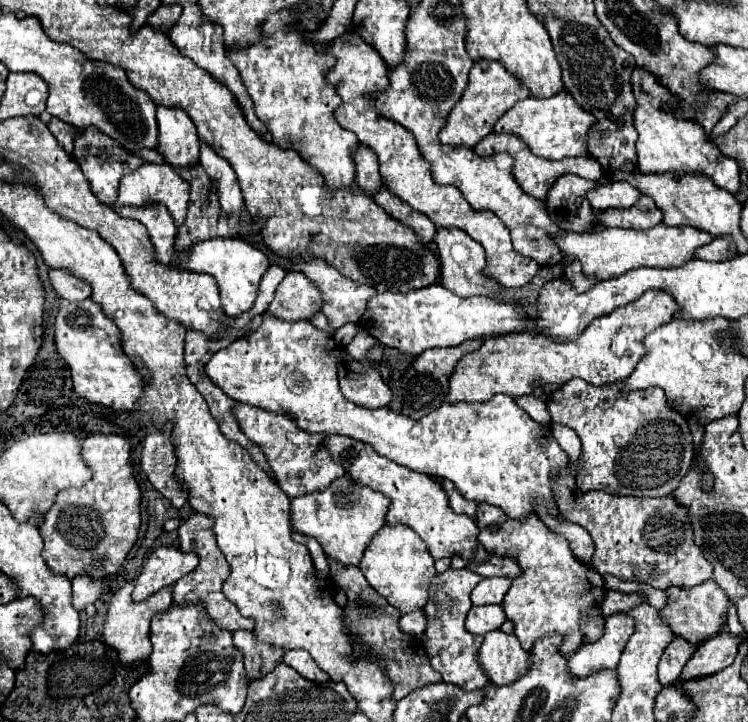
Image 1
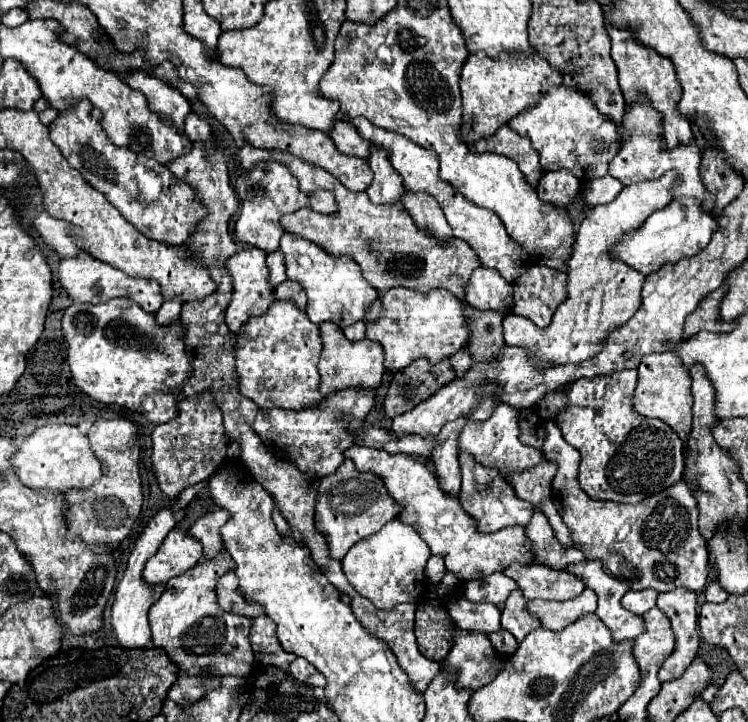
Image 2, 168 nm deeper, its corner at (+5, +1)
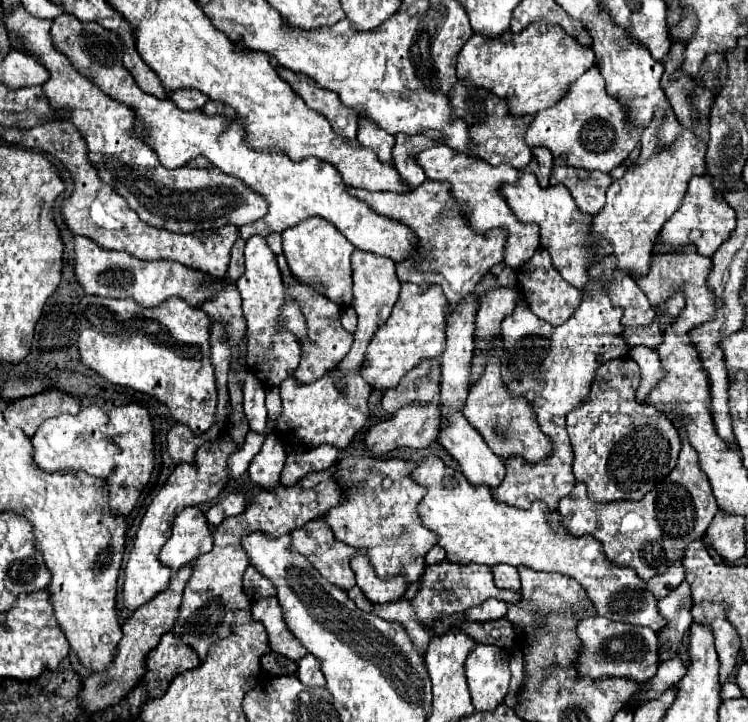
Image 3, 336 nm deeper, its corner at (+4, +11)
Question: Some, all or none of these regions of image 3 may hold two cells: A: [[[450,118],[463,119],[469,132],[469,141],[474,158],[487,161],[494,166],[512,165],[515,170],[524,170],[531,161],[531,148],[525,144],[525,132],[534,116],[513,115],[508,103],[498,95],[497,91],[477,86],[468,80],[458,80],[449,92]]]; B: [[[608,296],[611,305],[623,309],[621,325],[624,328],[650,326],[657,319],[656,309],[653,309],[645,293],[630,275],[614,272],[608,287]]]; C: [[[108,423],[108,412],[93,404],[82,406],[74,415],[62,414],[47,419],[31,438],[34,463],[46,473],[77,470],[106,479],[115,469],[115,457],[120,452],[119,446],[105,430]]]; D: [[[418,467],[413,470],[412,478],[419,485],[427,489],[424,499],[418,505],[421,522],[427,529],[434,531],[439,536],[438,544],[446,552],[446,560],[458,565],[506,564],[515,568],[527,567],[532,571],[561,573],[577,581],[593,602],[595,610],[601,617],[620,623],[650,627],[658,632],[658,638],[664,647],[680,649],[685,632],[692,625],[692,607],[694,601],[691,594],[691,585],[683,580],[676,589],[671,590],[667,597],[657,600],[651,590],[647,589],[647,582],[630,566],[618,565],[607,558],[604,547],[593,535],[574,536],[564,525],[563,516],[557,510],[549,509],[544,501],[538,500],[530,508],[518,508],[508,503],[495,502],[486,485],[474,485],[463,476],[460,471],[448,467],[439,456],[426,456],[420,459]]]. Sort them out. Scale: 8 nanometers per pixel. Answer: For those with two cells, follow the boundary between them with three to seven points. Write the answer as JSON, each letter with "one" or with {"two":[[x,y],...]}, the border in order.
{"A":"one","B":"one","C":"one","D":{"two":[[659,600],[657,603],[658,611],[665,623],[657,631]]}}

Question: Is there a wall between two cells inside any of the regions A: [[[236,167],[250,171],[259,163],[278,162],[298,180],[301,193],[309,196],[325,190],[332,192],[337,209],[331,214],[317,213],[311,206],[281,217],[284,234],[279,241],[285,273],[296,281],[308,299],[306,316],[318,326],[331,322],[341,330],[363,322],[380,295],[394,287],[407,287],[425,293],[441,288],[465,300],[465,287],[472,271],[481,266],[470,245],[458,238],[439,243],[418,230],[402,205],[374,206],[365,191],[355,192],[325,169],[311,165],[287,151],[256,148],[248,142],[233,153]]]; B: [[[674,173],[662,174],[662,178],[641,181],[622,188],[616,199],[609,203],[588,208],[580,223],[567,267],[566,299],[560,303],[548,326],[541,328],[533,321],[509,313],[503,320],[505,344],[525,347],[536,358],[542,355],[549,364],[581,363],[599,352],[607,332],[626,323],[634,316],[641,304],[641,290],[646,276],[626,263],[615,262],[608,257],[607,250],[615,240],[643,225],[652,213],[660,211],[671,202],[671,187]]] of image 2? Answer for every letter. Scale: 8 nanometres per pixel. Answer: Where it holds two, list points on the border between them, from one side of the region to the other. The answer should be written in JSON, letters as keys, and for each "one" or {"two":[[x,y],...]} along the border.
{"A":{"two":[[284,232],[308,238],[331,256],[351,258],[359,267],[363,278],[380,294]]},"B":"one"}

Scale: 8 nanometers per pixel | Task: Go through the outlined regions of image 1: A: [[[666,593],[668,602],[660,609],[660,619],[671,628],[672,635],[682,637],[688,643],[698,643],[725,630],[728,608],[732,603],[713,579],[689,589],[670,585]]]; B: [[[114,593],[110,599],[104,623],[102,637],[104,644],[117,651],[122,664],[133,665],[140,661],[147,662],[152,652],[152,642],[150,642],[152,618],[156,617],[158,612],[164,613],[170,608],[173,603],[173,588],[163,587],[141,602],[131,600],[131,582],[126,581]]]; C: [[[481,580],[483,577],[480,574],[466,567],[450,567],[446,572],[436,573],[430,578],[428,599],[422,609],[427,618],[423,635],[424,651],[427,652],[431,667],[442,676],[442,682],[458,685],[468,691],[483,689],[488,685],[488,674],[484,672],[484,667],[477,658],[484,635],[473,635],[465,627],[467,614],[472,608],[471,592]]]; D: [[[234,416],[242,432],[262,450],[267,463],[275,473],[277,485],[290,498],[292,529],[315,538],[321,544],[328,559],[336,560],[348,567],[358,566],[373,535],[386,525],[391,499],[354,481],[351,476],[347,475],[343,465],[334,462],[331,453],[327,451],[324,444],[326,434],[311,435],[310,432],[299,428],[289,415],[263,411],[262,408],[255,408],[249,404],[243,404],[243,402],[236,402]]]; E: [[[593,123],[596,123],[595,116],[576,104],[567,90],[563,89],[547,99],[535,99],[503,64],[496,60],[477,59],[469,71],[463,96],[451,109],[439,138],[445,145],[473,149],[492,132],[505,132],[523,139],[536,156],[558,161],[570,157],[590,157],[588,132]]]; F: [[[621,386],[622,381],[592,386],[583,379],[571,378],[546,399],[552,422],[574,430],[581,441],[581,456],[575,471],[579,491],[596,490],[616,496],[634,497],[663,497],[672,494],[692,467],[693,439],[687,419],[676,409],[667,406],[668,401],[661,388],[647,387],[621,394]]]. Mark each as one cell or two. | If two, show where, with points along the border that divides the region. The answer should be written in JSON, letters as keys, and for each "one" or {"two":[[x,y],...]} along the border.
{"A":"one","B":"one","C":"one","D":{"two":[[345,473],[321,490],[310,491],[290,499]]},"E":{"two":[[529,97],[517,101],[494,124],[494,130]]},"F":"one"}

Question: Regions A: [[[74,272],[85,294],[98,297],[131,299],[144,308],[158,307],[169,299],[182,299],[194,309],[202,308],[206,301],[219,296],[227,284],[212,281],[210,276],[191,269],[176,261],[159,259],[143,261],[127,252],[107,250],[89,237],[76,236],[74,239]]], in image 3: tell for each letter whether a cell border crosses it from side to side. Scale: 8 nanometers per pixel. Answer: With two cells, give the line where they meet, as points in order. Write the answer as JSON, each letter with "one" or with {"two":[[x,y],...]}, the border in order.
{"A":"one"}

